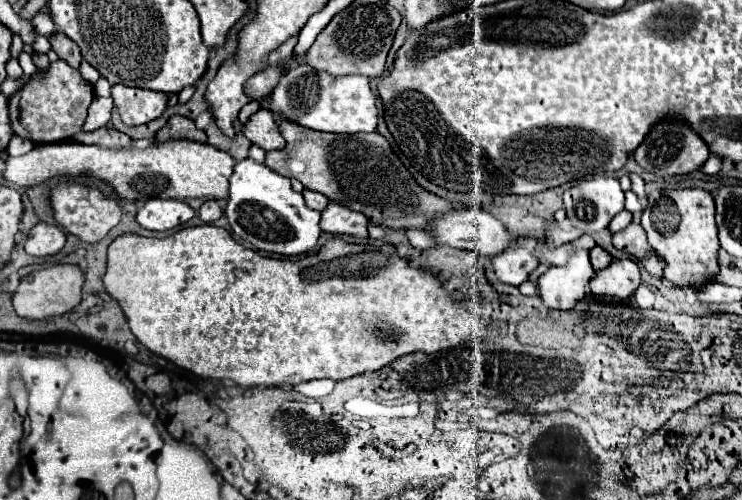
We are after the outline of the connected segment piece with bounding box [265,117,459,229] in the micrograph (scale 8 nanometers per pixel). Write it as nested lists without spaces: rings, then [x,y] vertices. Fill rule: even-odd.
[[[277,117],[277,125],[287,145],[285,149],[269,151],[265,165],[283,177],[301,181],[305,189],[319,191],[327,199],[363,213],[371,223],[391,229],[423,229],[429,215],[459,207],[423,191],[379,133],[333,135],[297,127],[295,121],[281,117]]]

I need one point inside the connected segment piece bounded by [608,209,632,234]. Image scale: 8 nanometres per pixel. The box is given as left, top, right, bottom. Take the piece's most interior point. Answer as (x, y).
(621, 220)

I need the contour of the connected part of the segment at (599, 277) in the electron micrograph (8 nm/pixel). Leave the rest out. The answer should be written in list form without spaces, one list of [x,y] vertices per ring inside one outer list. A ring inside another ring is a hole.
[[[613,259],[609,267],[595,273],[589,285],[593,295],[611,295],[617,299],[627,299],[635,293],[639,283],[641,275],[633,259]]]

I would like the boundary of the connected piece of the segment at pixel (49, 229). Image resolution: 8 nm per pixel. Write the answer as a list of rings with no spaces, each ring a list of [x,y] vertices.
[[[39,221],[29,231],[29,237],[25,241],[25,251],[35,257],[55,255],[65,245],[65,233],[57,225],[49,225]]]

